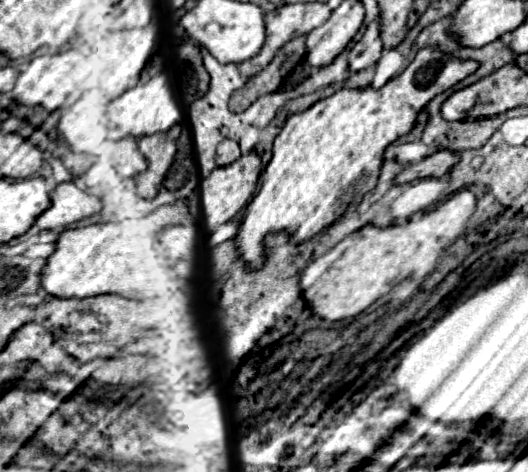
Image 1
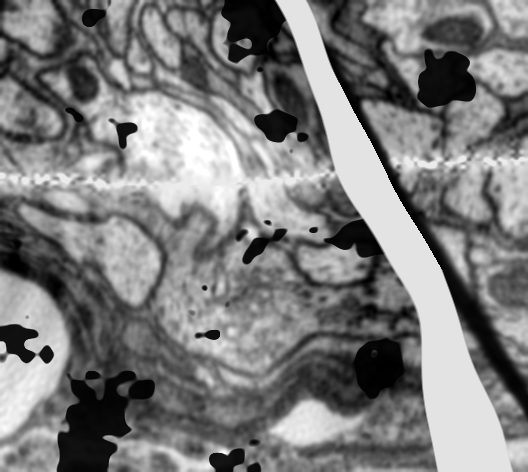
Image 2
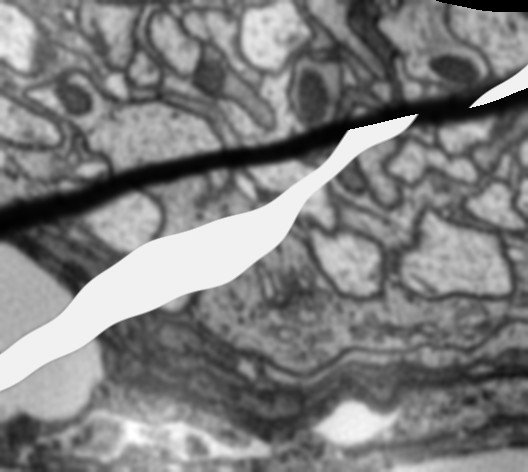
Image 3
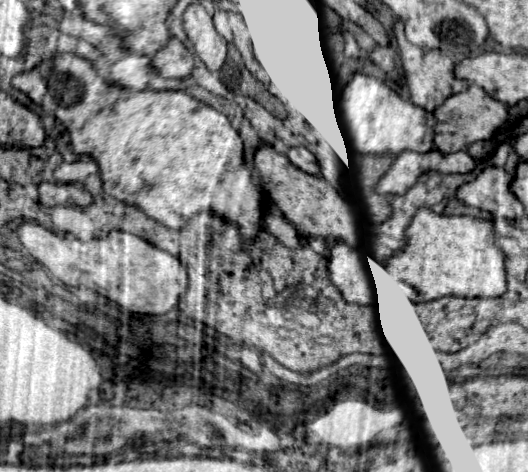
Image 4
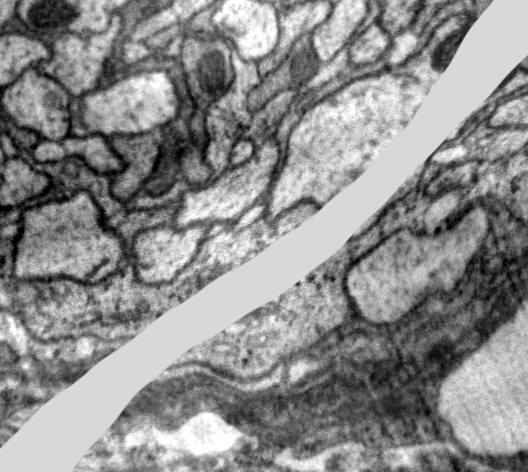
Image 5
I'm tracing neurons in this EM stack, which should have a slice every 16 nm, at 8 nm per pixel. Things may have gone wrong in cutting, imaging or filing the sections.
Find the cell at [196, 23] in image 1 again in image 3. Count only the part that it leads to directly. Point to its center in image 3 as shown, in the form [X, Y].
[266, 37]

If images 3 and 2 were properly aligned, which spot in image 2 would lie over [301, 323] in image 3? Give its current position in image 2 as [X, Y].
[251, 317]

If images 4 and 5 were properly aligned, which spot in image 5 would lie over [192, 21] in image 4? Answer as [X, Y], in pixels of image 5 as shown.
[357, 7]

